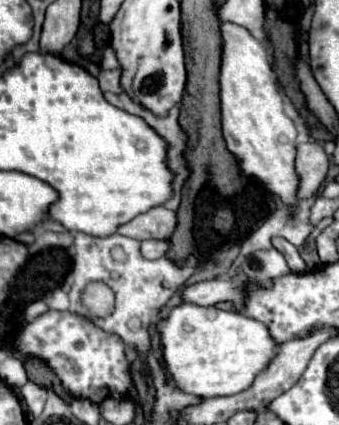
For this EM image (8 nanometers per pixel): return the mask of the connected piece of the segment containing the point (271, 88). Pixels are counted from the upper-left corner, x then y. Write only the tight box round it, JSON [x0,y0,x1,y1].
[220,21,298,205]

